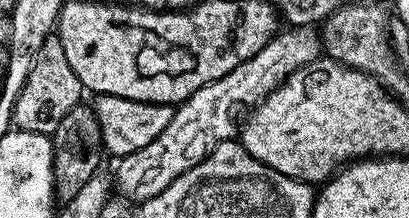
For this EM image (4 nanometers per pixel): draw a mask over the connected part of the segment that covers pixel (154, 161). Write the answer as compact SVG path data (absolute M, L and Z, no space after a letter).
M289 26L278 31L273 40L259 50L259 54L235 66L235 70L223 78L195 90L195 94L174 111L167 130L163 130L155 142L147 142L143 150L120 157L118 164L121 165L115 171L116 183L121 183L120 195L133 202L144 202L167 190L175 178L187 174L187 170L205 159L216 144L234 139L246 113L270 96L291 73L309 67L322 52L323 40L316 27Z

